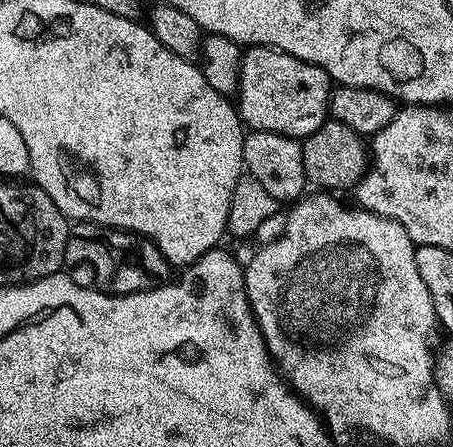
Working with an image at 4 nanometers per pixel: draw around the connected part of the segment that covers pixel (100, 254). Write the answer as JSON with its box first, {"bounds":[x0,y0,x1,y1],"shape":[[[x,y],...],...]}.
{"bounds":[65,222,171,296],"shape":[[[77,222],[72,225],[67,238],[65,264],[86,264],[93,268],[101,264],[101,276],[105,279],[104,287],[110,293],[126,296],[132,292],[146,292],[161,284],[170,283],[171,266],[163,254],[144,236],[123,232],[119,228],[99,230],[98,225],[88,222]]]}

